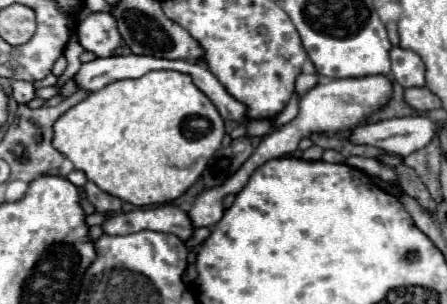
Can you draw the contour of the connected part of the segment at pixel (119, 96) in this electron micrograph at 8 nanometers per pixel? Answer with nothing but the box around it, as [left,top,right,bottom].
[54,70,224,206]

